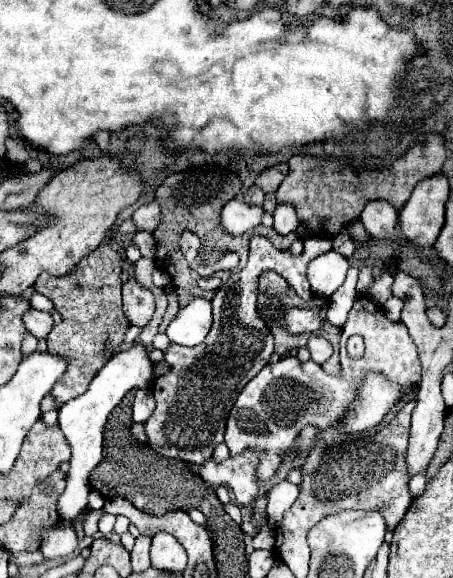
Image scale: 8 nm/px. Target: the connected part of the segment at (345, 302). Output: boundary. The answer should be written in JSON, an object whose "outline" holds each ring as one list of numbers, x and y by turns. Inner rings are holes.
{"outline":[[350,266,344,284,330,298,328,320,338,328,342,328,346,324,348,312,350,312,352,304,356,302,356,280,358,280,358,268]]}

